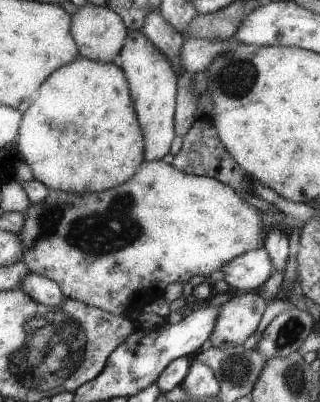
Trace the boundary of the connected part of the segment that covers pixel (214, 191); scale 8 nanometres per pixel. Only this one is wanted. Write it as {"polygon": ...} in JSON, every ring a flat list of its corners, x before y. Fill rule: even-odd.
{"polygon":[[164,160,142,162,140,169,132,179,106,191,90,193,88,195,88,193,79,194,49,189,48,197,46,197,45,201,42,201,42,203,32,203,25,211,24,227,17,234,21,236,25,243,25,257,21,261,26,263,28,271,44,275,48,279,61,284,62,291,65,292,67,298,76,299,92,307,102,308,104,311,116,316,127,315,135,310,142,309,152,299,162,296,166,287,176,281,183,283,189,281,194,275,204,275,205,278,210,279,212,272,220,271,226,263,232,262,239,255,265,247,265,217,262,216,260,206,256,200,242,195,241,192,217,179,178,171,178,168,169,165]]}

